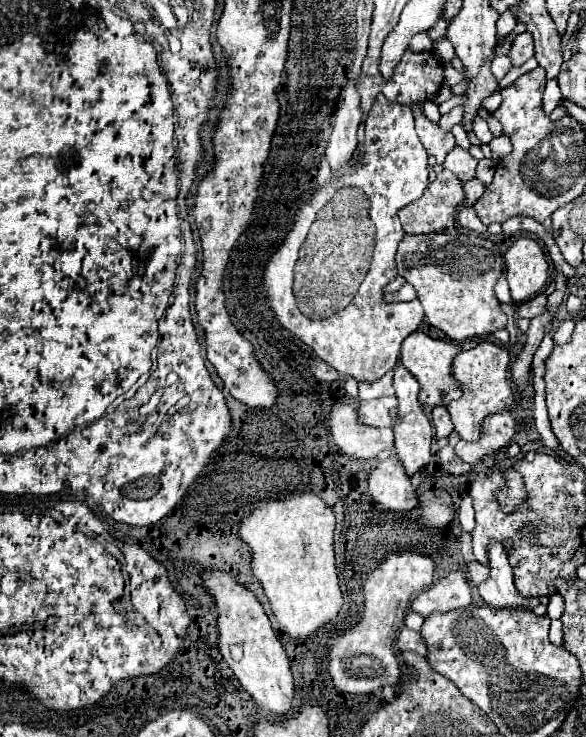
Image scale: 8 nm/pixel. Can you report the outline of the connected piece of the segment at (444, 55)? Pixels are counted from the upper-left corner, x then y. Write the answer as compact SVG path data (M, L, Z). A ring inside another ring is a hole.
M443 38L433 44L433 54L437 54L437 58L441 58L441 62L449 62L455 56L455 50L453 50L453 44L447 38Z

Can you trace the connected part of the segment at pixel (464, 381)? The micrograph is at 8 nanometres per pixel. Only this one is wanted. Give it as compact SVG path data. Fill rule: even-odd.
M479 342L471 350L461 350L453 358L451 374L461 388L463 396L447 406L451 422L455 426L455 432L463 440L477 440L481 436L481 422L483 418L497 414L497 412L507 412L513 408L513 390L509 382L509 352L503 350L497 344L491 342Z

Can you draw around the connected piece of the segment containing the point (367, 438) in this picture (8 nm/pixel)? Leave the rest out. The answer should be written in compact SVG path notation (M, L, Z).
M335 402L329 412L329 428L337 448L349 456L373 460L381 450L393 450L393 430L361 426L357 412L341 402Z

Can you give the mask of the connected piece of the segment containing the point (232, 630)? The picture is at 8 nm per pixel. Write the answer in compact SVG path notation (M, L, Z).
M225 570L201 572L201 580L203 580L205 592L215 598L215 606L219 614L217 616L217 632L219 632L217 646L223 660L237 676L243 690L247 690L261 708L273 714L289 712L291 702L293 702L293 676L289 670L287 654L279 638L275 636L263 606L245 586L241 586Z

